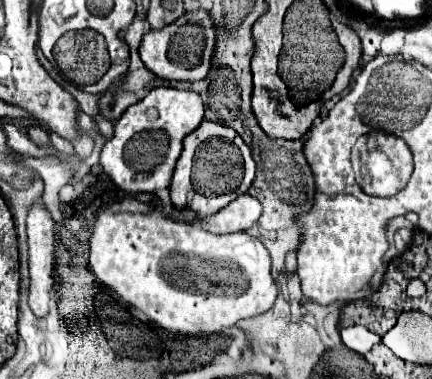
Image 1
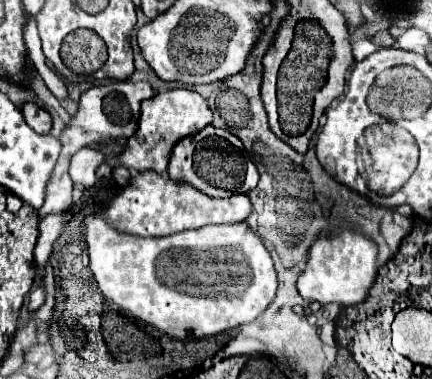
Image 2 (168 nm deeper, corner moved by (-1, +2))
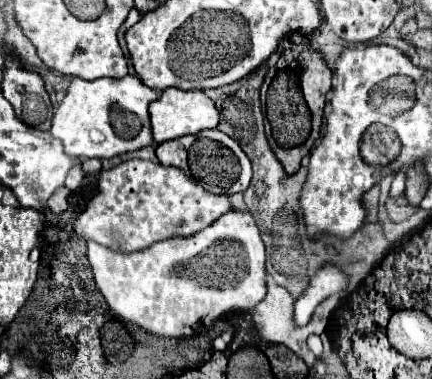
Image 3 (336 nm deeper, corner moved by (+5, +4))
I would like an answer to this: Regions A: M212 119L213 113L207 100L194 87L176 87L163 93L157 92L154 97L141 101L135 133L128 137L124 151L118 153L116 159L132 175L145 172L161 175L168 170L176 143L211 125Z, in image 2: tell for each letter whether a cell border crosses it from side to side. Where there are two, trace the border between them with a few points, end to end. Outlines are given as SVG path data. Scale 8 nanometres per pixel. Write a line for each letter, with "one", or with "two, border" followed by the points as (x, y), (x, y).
A: one

